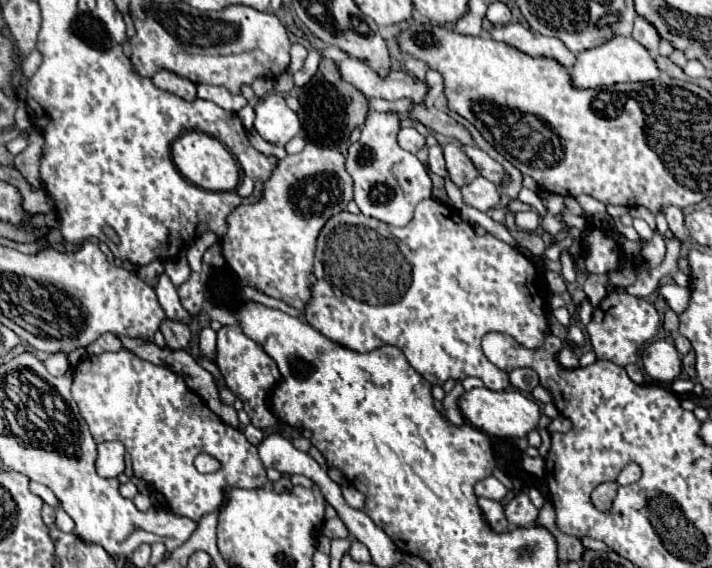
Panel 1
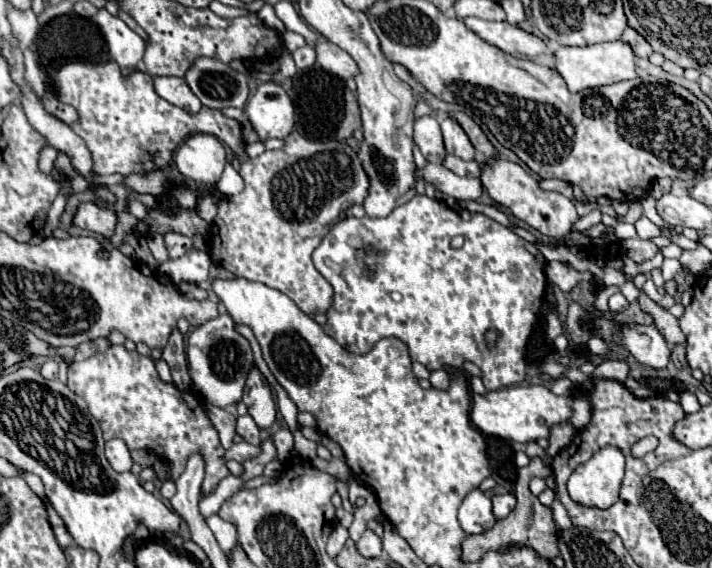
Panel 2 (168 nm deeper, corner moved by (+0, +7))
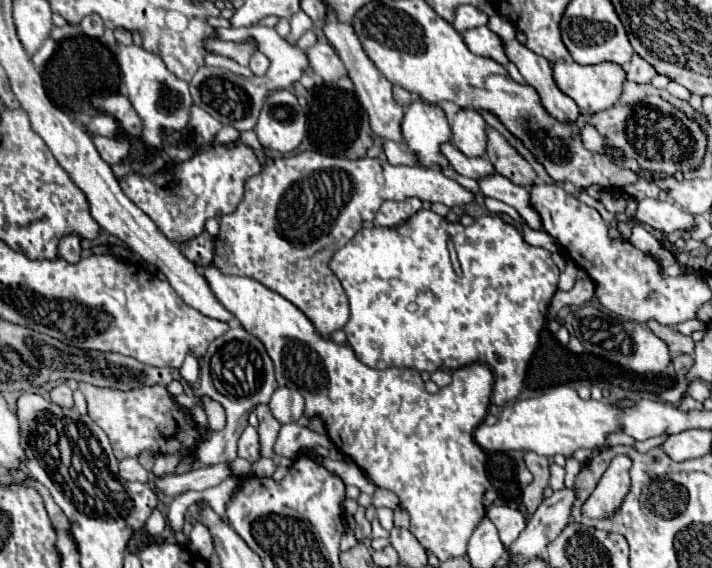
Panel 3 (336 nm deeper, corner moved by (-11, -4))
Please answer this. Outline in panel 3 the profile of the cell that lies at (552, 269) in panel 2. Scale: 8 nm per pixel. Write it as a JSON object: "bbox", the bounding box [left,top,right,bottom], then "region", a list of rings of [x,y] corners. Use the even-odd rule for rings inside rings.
{"bbox":[547,279,594,319],"region":[[[578,279],[576,285],[570,289],[570,291],[556,291],[554,297],[552,297],[547,314],[548,319],[556,319],[558,317],[558,311],[564,307],[564,305],[570,305],[570,307],[580,307],[584,303],[588,303],[592,297],[594,297],[594,281],[592,279]]]}

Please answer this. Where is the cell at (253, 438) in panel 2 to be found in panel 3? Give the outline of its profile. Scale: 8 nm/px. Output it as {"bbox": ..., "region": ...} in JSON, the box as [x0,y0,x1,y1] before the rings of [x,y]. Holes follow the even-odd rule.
{"bbox":[238,425,260,463],"region":[[[248,425],[244,429],[244,433],[240,435],[238,439],[238,457],[242,459],[248,459],[250,463],[258,461],[260,459],[260,441],[258,441],[258,431]]]}

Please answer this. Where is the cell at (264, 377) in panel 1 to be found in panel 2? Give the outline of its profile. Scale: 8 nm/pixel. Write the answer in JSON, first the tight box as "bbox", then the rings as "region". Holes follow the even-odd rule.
{"bbox":[243,368,275,428],"region":[[[253,368],[247,378],[243,402],[259,428],[269,428],[275,422],[275,402],[269,382],[257,368]]]}

